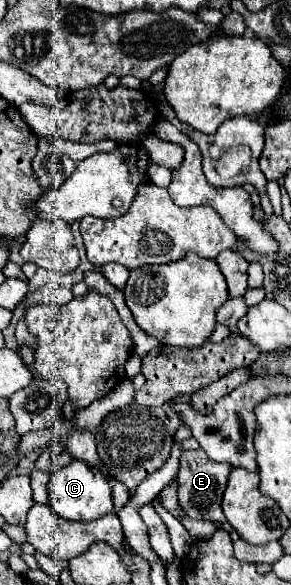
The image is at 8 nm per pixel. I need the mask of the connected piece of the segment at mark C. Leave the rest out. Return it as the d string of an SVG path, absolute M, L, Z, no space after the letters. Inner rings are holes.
M73 460L69 466L55 470L51 474L48 488L49 505L57 510L57 514L69 522L91 522L99 520L107 514L115 514L115 506L111 500L111 488L105 480L105 476L93 468L87 466L81 460Z

